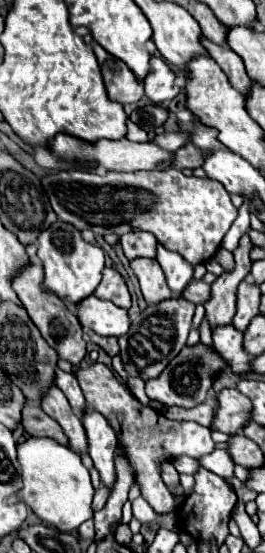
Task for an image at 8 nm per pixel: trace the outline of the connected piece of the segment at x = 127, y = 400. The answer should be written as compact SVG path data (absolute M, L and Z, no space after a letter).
M102 363L90 365L86 369L80 369L76 373L80 387L86 397L86 405L100 411L108 423L114 427L118 435L118 443L128 455L128 461L136 473L136 483L142 487L142 497L150 503L150 507L158 513L172 513L176 503L170 491L166 491L166 485L160 477L160 463L172 459L174 455L188 455L198 459L200 455L214 451L214 441L210 437L210 429L194 423L194 421L172 421L166 419L162 413L156 413L154 409L142 405L126 387L122 381L116 379L116 375Z

